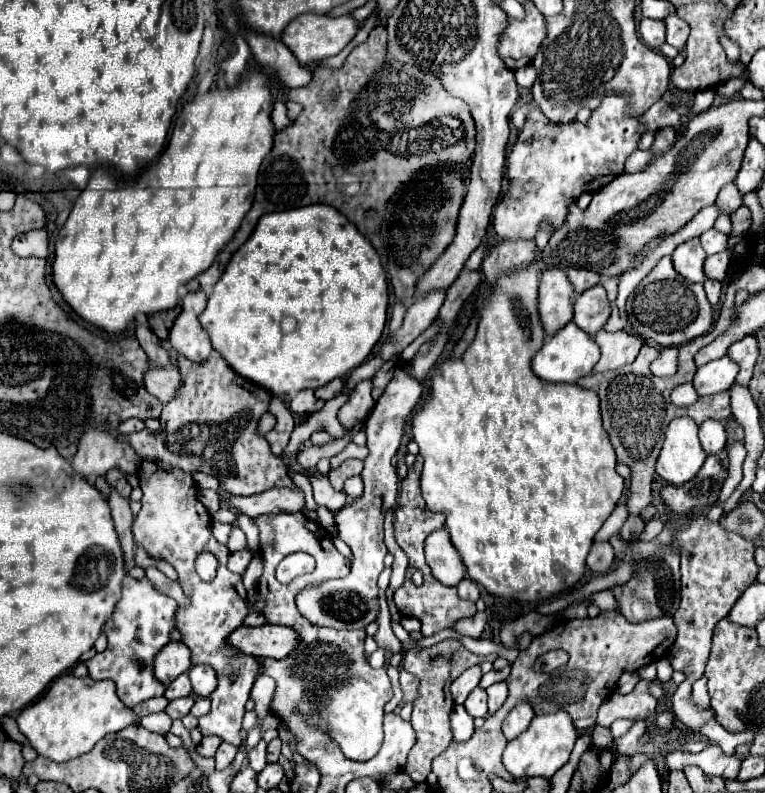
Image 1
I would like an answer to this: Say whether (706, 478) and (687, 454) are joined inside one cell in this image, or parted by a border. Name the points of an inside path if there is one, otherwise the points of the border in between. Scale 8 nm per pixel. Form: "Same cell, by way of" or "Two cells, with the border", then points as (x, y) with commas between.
Two cells, with the border (666, 483), (676, 486), (683, 486), (685, 483), (688, 483), (701, 470), (708, 456)

